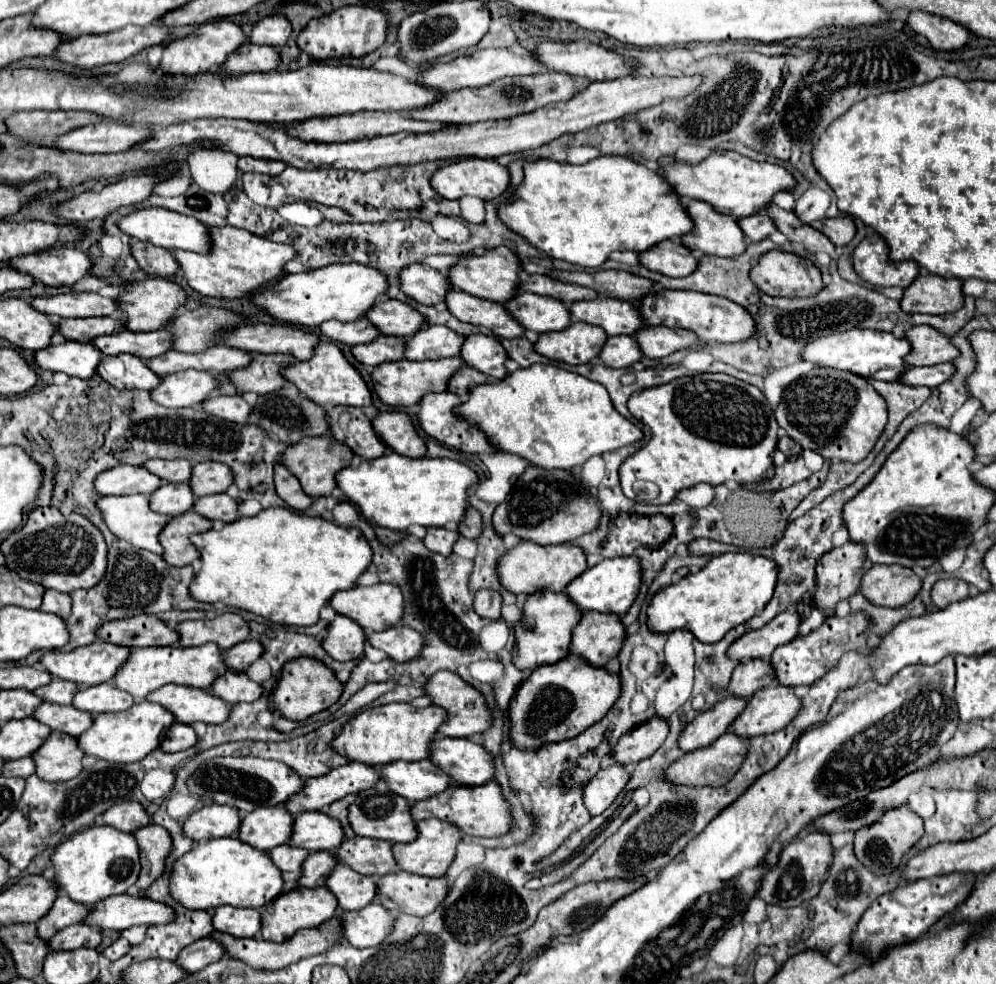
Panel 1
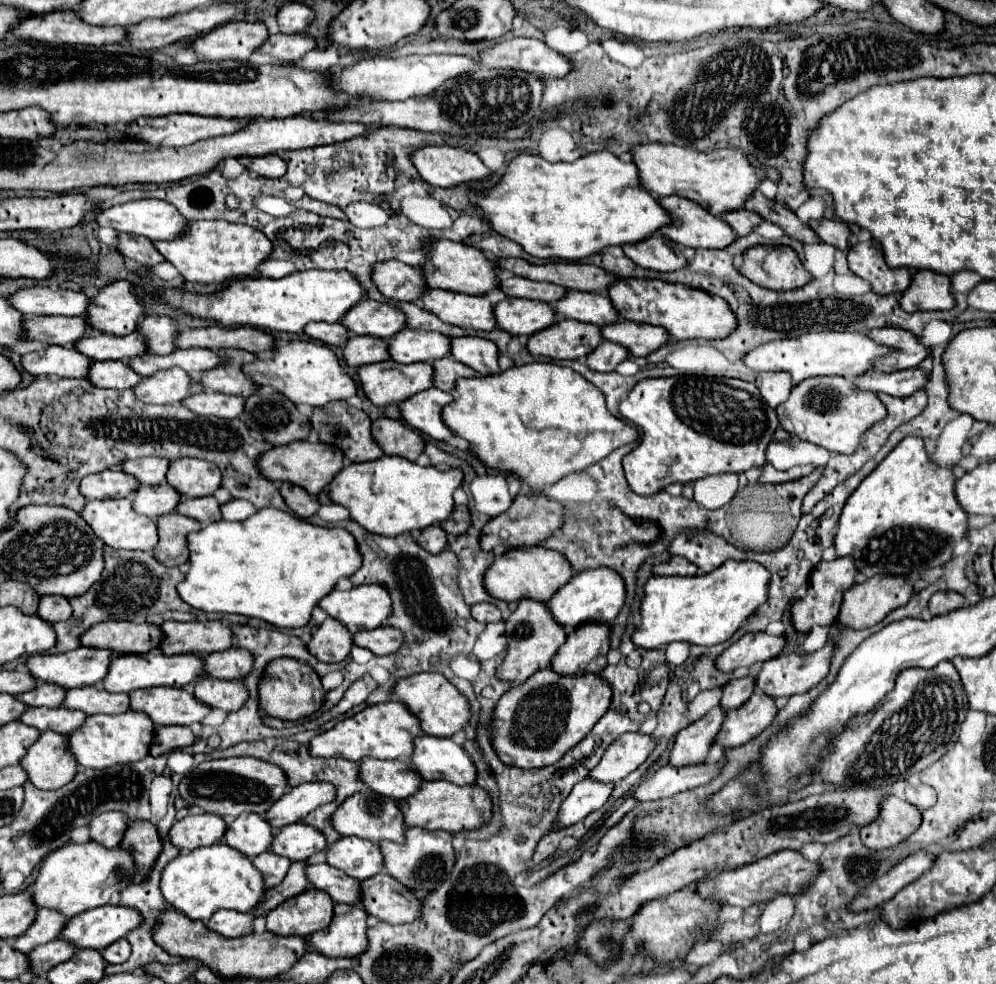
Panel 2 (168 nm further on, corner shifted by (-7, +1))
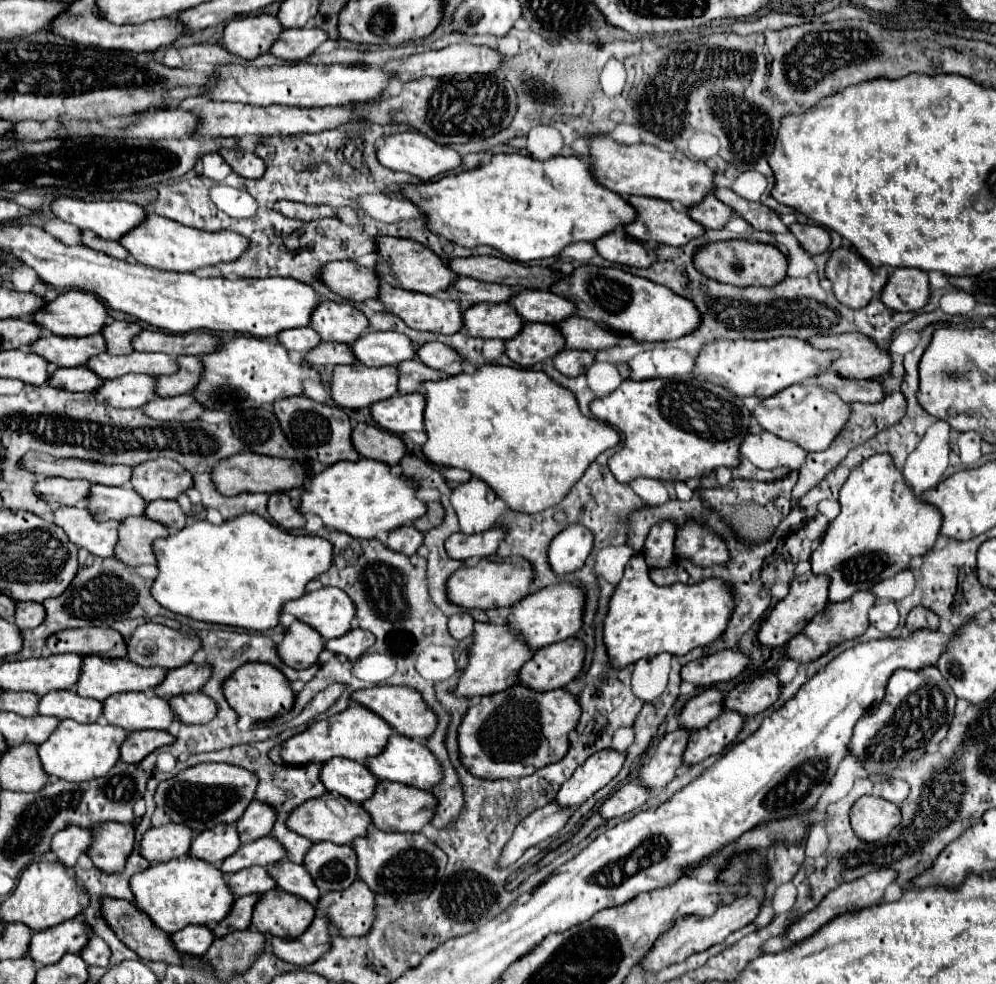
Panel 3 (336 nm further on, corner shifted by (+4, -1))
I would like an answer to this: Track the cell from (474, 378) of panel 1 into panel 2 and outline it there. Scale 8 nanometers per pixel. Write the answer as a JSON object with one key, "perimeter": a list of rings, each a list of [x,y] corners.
{"perimeter":[[[444,357],[444,359],[436,359],[434,361],[434,371],[436,371],[436,379],[434,379],[434,385],[442,391],[454,391],[456,389],[456,381],[460,377],[476,377],[478,373],[464,365],[464,363],[458,363],[458,361],[452,361],[450,357]]]}

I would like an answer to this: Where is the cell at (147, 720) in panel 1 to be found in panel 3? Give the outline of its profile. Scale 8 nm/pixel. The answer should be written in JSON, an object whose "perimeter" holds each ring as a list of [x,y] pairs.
{"perimeter":[[[61,719],[51,737],[39,745],[39,759],[47,775],[55,775],[65,781],[89,781],[103,777],[119,761],[119,745],[125,741],[125,729],[117,729],[107,723],[81,725],[77,721]]]}

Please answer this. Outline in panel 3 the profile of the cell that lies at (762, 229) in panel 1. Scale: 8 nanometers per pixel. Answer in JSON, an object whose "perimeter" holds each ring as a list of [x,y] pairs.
{"perimeter":[[[711,193],[701,203],[689,207],[687,213],[693,221],[703,225],[705,229],[721,229],[725,227],[727,219],[733,215],[733,211],[725,203],[717,201]]]}

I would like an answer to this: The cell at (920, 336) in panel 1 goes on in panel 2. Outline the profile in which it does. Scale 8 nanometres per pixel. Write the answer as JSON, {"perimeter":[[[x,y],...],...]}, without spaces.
{"perimeter":[[[884,327],[880,331],[868,331],[868,333],[872,335],[872,339],[876,339],[876,343],[884,343],[888,347],[900,347],[896,355],[886,355],[884,359],[876,359],[876,369],[884,373],[918,367],[932,353],[930,347],[922,345],[920,339],[906,329]]]}

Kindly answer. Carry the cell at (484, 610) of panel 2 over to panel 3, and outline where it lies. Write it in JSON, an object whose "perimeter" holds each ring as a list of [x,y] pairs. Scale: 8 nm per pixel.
{"perimeter":[[[457,613],[457,615],[453,615],[453,617],[449,617],[449,625],[447,625],[447,629],[449,629],[449,635],[453,637],[453,639],[457,639],[457,641],[461,641],[461,639],[465,639],[465,637],[471,637],[471,633],[473,633],[473,617],[469,615],[469,613]]]}

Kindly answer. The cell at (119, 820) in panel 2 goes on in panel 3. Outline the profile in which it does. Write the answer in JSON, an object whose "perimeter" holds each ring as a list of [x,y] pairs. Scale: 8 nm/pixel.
{"perimeter":[[[71,825],[69,829],[63,829],[61,833],[57,833],[53,837],[51,851],[55,853],[55,859],[61,865],[75,867],[79,855],[83,855],[87,851],[89,843],[91,843],[91,831]]]}

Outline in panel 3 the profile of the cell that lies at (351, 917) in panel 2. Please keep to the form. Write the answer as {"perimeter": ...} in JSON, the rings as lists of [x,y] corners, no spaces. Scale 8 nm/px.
{"perimeter":[[[315,917],[307,931],[295,939],[281,939],[281,937],[267,937],[267,945],[271,953],[287,963],[305,967],[317,961],[325,949],[329,949],[329,921],[325,917]]]}

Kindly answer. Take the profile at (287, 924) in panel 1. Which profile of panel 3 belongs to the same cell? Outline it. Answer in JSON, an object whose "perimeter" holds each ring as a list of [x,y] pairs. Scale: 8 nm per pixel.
{"perimeter":[[[271,889],[253,907],[253,927],[275,937],[299,937],[315,917],[315,907],[301,897]]]}

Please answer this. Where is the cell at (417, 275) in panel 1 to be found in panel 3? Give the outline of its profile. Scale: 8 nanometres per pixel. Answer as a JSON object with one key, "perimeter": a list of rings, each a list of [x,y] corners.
{"perimeter":[[[331,261],[321,267],[317,279],[327,285],[333,293],[349,301],[375,299],[379,281],[377,273],[369,267],[361,267],[353,261]]]}

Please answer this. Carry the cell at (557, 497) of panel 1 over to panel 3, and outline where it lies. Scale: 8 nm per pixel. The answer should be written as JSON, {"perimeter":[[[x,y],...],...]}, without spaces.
{"perimeter":[[[489,529],[481,535],[465,537],[463,533],[453,533],[445,541],[445,551],[451,559],[467,561],[473,557],[489,557],[497,551],[497,541],[501,541],[501,529]]]}

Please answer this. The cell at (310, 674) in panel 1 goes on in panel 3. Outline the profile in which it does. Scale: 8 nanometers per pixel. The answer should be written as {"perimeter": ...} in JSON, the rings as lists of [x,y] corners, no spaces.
{"perimeter":[[[245,663],[245,665],[241,665],[223,683],[223,695],[237,715],[249,715],[255,723],[269,721],[277,715],[287,713],[295,701],[295,693],[291,691],[285,675],[267,663]]]}

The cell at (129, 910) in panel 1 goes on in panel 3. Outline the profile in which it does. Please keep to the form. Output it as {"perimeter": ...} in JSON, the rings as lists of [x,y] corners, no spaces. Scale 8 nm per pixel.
{"perimeter":[[[81,917],[49,929],[49,933],[33,933],[27,957],[37,965],[53,965],[67,953],[79,953],[89,937],[89,927]]]}

